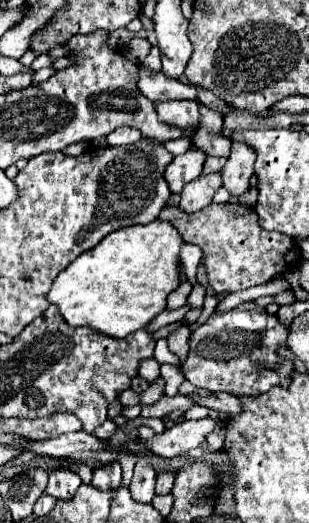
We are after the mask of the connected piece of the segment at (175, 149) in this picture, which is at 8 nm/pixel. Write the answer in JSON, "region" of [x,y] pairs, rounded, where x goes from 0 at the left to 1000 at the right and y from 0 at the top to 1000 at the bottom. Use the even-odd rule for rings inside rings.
{"region":[[[612,262],[553,266],[553,270],[540,270],[540,273],[534,273],[534,281],[540,281],[540,289],[547,289],[553,296],[586,296],[586,293],[612,289],[612,277],[618,277],[618,266],[612,266]]]}

